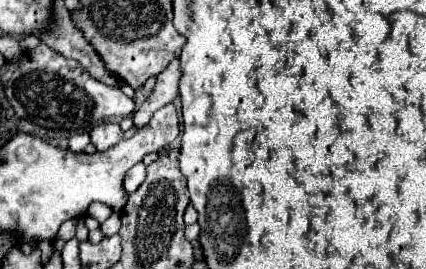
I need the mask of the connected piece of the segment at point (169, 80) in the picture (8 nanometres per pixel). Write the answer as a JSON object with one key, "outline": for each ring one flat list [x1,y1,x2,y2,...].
{"outline":[[174,58,168,68,158,74,158,82,156,82,156,88,152,90,152,94,148,96,148,100,140,106,140,110,134,112,132,120,134,120,134,126,136,128,142,128,146,122,150,122,152,114,170,104,176,96,178,96,178,80,182,78,182,70,180,70,180,60]]}

